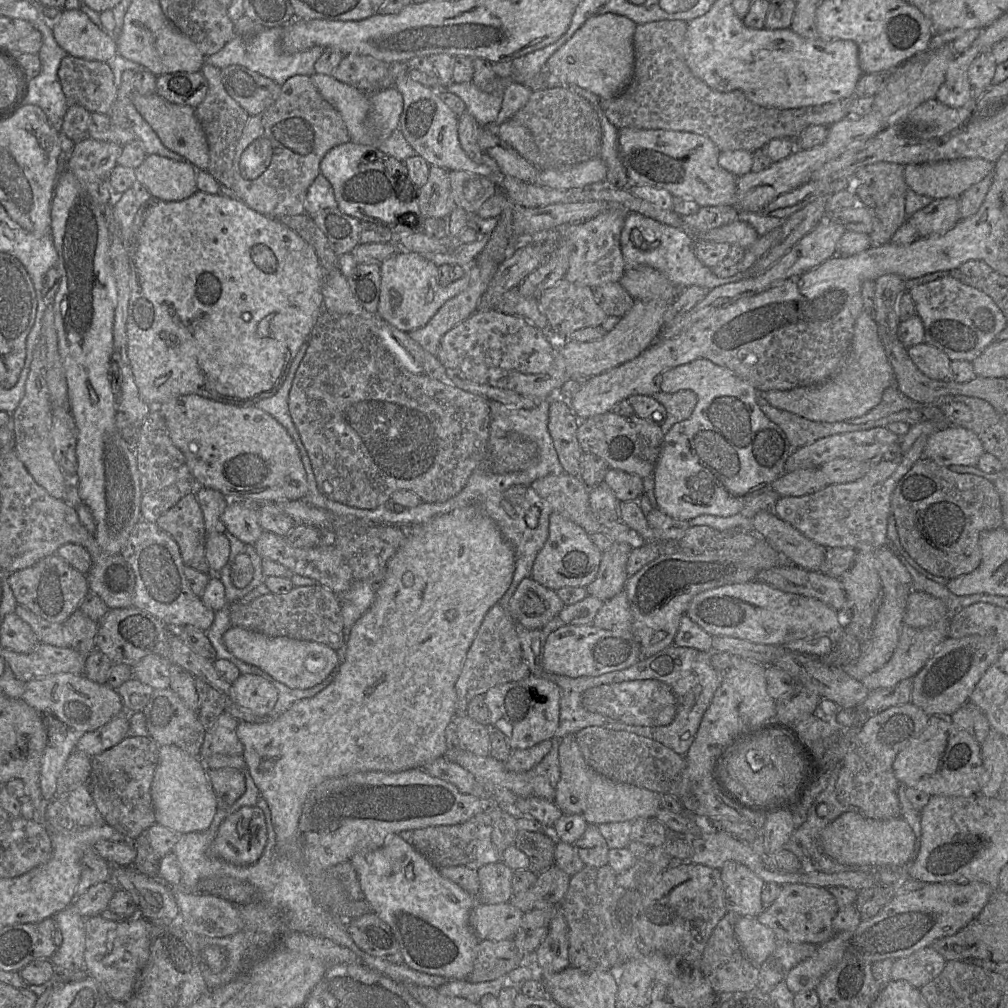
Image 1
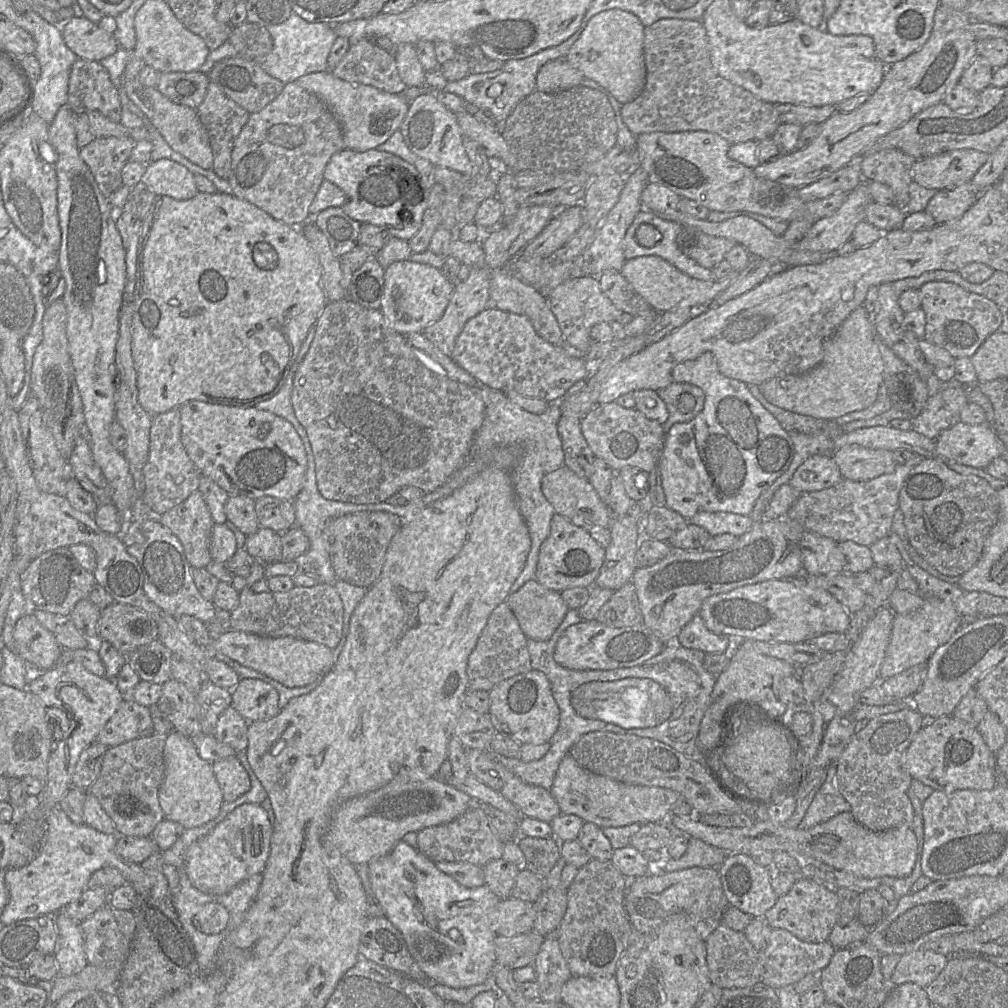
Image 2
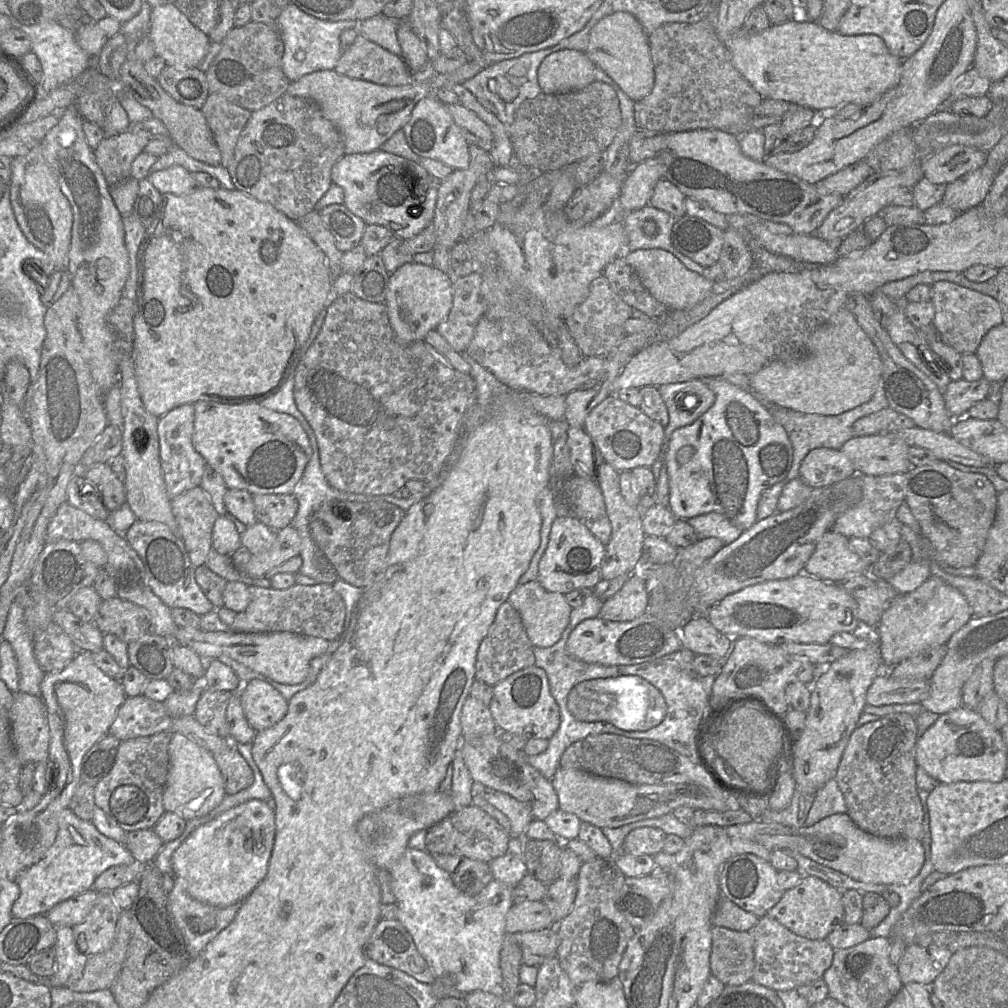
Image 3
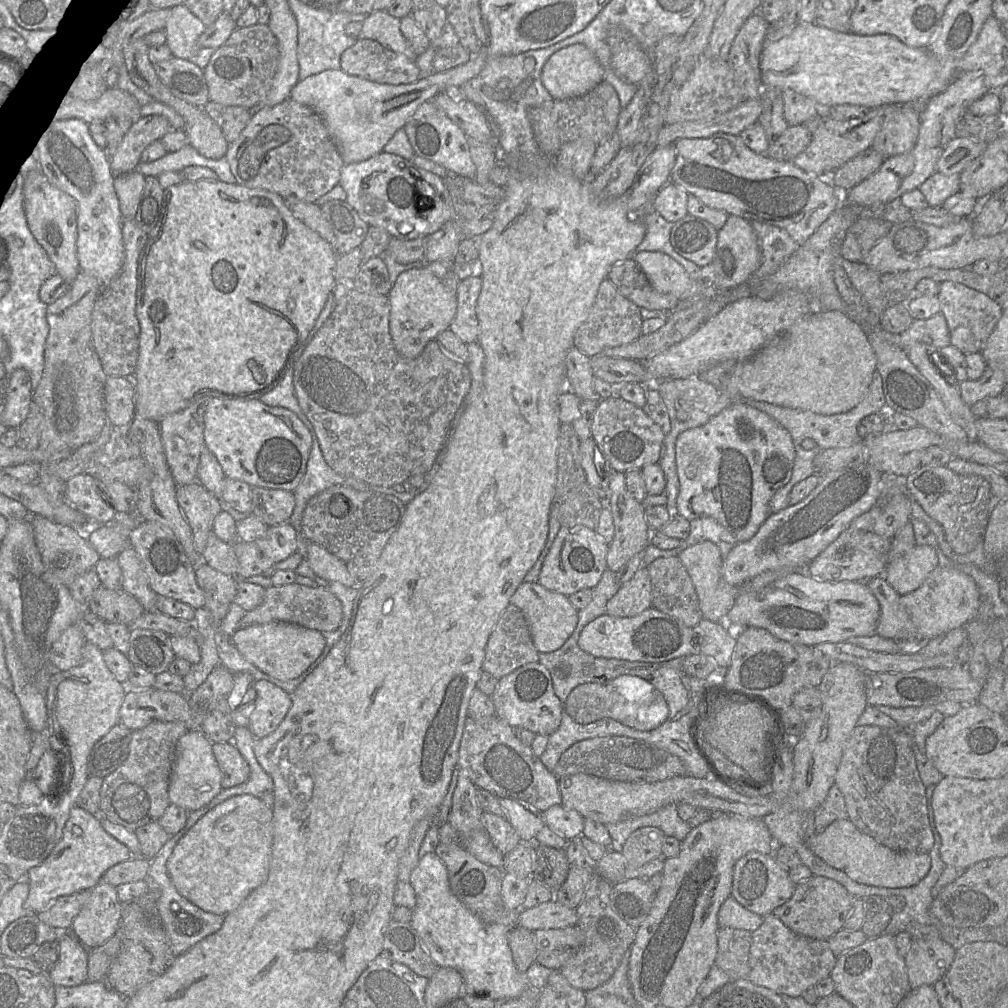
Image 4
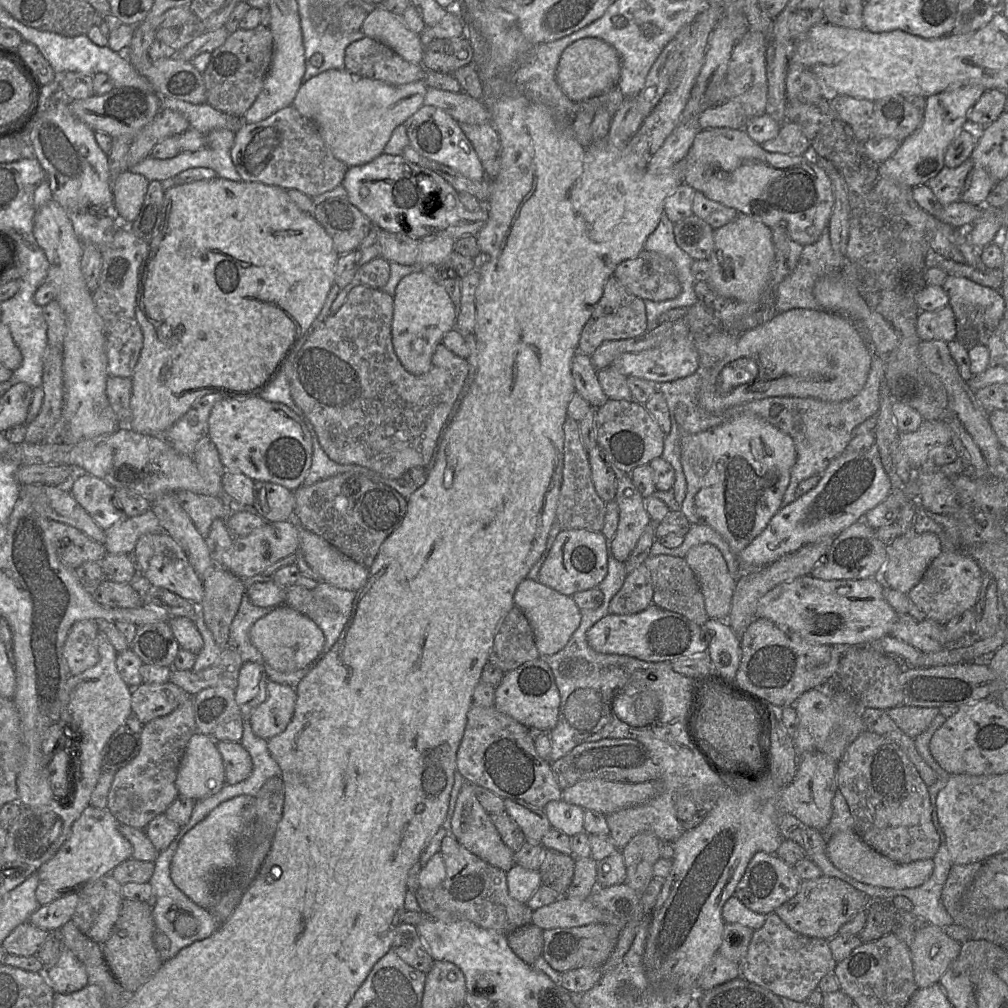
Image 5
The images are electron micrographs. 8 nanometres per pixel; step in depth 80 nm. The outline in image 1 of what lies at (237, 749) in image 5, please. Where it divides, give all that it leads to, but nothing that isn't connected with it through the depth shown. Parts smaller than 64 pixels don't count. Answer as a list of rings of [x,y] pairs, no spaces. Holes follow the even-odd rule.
[[[208,768],[207,777],[215,792],[218,809],[230,807],[245,792],[245,777],[238,769]]]

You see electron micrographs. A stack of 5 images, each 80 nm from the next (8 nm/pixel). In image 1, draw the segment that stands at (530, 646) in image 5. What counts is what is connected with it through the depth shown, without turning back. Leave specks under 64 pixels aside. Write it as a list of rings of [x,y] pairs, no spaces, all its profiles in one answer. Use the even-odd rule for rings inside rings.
[[[495,604],[486,614],[482,625],[467,653],[461,674],[456,682],[458,714],[465,714],[472,698],[485,695],[492,687],[522,680],[532,675],[523,655],[521,643],[510,614]]]

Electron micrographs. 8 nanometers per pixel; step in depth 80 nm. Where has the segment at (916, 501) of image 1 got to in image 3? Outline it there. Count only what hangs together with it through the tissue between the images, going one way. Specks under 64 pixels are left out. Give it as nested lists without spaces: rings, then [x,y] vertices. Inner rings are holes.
[[[943,460],[912,467],[906,473],[904,502],[918,521],[921,534],[932,544],[940,565],[952,568],[975,565],[997,511],[998,493],[986,476],[956,470]]]

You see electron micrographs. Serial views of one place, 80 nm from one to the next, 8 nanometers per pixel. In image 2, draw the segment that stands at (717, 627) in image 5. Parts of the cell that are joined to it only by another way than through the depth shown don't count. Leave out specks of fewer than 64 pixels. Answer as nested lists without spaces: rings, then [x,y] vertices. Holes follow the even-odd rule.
[[[695,615],[679,632],[675,643],[691,649],[700,650],[706,654],[725,653],[728,649],[729,640],[710,631],[703,619]]]

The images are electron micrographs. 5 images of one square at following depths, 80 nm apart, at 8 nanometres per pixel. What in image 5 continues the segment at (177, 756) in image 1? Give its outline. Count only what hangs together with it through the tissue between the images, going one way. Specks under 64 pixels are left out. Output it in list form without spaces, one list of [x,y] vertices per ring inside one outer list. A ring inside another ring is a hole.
[[[195,733],[182,757],[175,785],[179,795],[195,801],[216,794],[225,785],[222,757],[212,736]]]

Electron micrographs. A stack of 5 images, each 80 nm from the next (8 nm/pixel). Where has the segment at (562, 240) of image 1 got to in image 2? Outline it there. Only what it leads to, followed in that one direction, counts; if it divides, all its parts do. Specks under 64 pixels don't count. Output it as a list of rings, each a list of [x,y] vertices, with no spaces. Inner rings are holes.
[[[638,167],[625,183],[618,201],[602,221],[593,241],[581,253],[583,276],[599,276],[606,270],[621,271],[625,263],[623,240],[636,214],[642,210],[641,193],[649,183],[647,172]]]

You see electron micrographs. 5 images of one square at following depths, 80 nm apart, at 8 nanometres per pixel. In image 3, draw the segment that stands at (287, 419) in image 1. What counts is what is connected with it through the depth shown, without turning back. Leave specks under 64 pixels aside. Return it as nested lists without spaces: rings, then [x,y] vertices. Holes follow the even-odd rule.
[[[291,370],[288,379],[279,391],[264,399],[260,404],[267,409],[285,413],[297,419],[309,438],[311,448],[317,449],[317,440],[314,431],[303,414],[298,410],[294,400],[294,377],[295,374]]]

